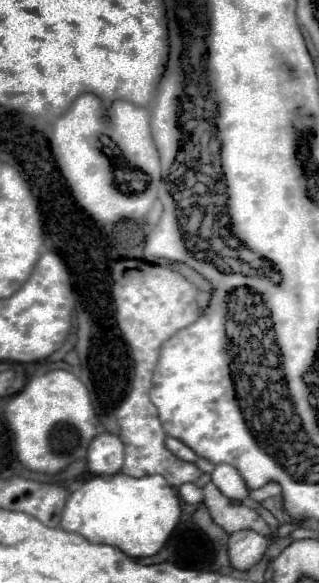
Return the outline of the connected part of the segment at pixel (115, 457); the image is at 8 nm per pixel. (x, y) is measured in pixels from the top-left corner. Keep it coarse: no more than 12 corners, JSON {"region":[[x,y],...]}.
{"region":[[103,432],[87,448],[91,474],[117,474],[123,442]]}

